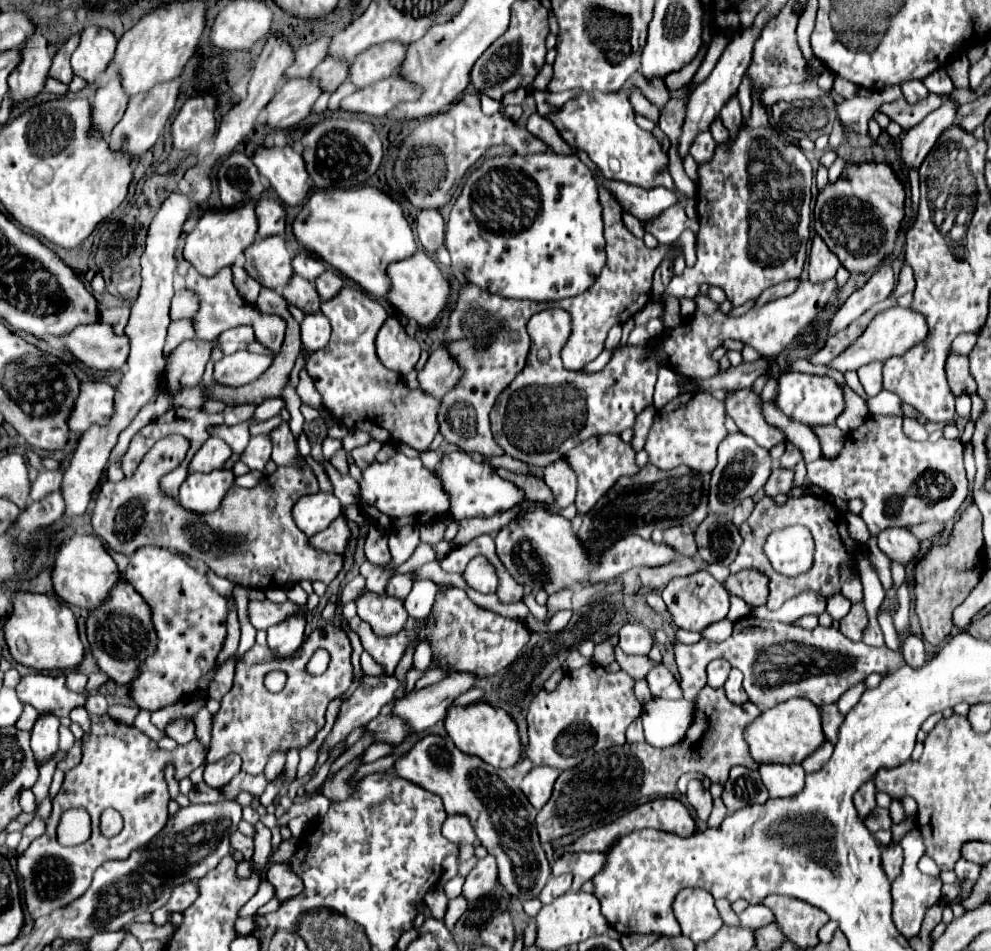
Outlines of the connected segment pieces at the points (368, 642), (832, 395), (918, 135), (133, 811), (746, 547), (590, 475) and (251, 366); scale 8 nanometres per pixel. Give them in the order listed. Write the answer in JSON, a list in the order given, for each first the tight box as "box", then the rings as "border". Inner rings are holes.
[{"box":[347,616,415,674],"border":[[[359,616],[349,618],[347,624],[359,636],[359,640],[363,644],[363,650],[367,650],[373,656],[373,660],[383,666],[385,674],[393,674],[399,658],[403,656],[403,650],[405,650],[409,638],[413,636],[415,620],[409,618],[405,630],[399,632],[397,636],[391,636],[391,638],[377,638],[371,632],[371,626],[367,626],[367,622],[363,622]]]},{"box":[775,372,845,426],"border":[[[785,372],[779,376],[779,394],[775,400],[775,406],[787,414],[793,420],[799,420],[807,426],[817,424],[835,424],[835,418],[845,408],[845,394],[843,386],[837,384],[829,376],[817,376],[817,374],[801,374],[801,372]]]},{"box":[901,96,957,174],"border":[[[943,96],[943,106],[939,110],[931,112],[917,126],[905,132],[905,138],[901,140],[901,162],[907,174],[921,166],[923,158],[935,146],[941,132],[953,124],[955,110],[957,110],[957,104],[951,102],[947,96]]]},{"box":[17,716,205,920],"border":[[[109,716],[91,718],[91,732],[83,738],[81,748],[81,764],[65,774],[63,786],[53,798],[51,816],[43,820],[47,822],[47,832],[17,856],[17,874],[23,882],[23,902],[31,920],[71,904],[75,898],[79,898],[79,894],[83,894],[83,890],[87,890],[93,872],[103,862],[127,858],[133,850],[145,846],[165,826],[169,816],[169,792],[163,772],[169,764],[175,768],[175,778],[181,780],[205,762],[205,750],[197,740],[187,746],[179,746],[173,752],[165,752],[157,746],[157,742],[139,732],[135,726],[117,724]],[[79,806],[89,810],[93,820],[93,834],[85,844],[65,848],[57,842],[57,822],[63,810]],[[105,808],[115,808],[125,822],[121,834],[113,838],[103,836],[99,830],[99,816]]]},{"box":[731,495,857,610],"border":[[[806,495],[799,498],[791,498],[786,503],[775,504],[775,500],[771,496],[763,496],[757,504],[755,510],[751,514],[751,518],[739,528],[741,530],[741,538],[743,544],[739,548],[739,554],[735,558],[735,562],[731,564],[731,574],[737,574],[739,570],[759,570],[763,574],[767,574],[769,578],[769,600],[767,600],[767,608],[769,610],[777,610],[783,606],[785,600],[797,596],[799,592],[811,588],[821,592],[825,598],[829,598],[831,594],[839,592],[839,576],[837,576],[837,568],[843,562],[855,562],[857,560],[857,550],[855,550],[855,542],[849,540],[847,521],[841,520],[840,513],[835,505],[828,498],[821,498],[815,495]],[[791,524],[803,524],[811,530],[813,540],[815,540],[815,566],[799,576],[799,578],[789,578],[785,582],[783,576],[775,576],[775,570],[771,570],[771,564],[767,562],[765,554],[763,554],[763,542],[765,538],[775,530],[775,528],[787,528]]]},{"box":[565,434,641,514],"border":[[[603,434],[599,438],[589,438],[587,442],[581,442],[579,446],[575,446],[575,450],[571,450],[571,454],[565,456],[565,460],[569,462],[569,466],[575,470],[577,474],[577,500],[575,506],[579,510],[579,514],[587,514],[597,500],[607,494],[607,490],[621,478],[621,476],[635,476],[641,468],[635,462],[635,450],[631,444],[623,442],[617,434]]]},{"box":[213,350,273,386],"border":[[[239,350],[215,362],[213,380],[225,386],[243,386],[257,380],[261,374],[265,374],[271,364],[273,364],[271,356]]]}]

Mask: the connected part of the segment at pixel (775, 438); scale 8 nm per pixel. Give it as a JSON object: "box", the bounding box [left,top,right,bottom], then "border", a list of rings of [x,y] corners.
{"box":[725,388,785,450],"border":[[[753,388],[727,390],[725,408],[727,408],[727,414],[739,426],[739,430],[751,436],[765,450],[771,450],[773,446],[785,440],[785,434],[765,420],[763,406],[761,406],[761,394],[755,392]]]}

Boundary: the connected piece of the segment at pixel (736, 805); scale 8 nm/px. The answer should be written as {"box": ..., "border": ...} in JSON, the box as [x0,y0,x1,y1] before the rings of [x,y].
{"box":[721,766,769,812],"border":[[[735,766],[729,772],[729,780],[723,786],[721,794],[729,812],[735,812],[749,804],[763,804],[769,794],[759,778],[757,770],[749,770],[745,766]]]}

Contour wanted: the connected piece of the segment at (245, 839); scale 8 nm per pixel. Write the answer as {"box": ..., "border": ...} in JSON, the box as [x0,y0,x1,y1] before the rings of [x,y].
{"box":[231,832,253,860],"border":[[[241,832],[231,834],[231,846],[233,846],[235,850],[243,852],[247,860],[253,856],[253,838],[251,838],[251,836],[245,836],[245,834],[241,834]]]}

